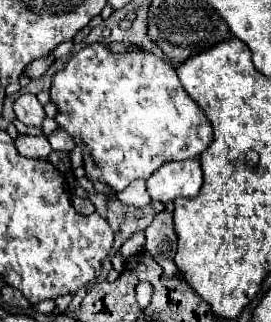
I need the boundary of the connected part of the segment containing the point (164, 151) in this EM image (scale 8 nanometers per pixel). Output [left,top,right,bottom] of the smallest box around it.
[50,43,212,193]

